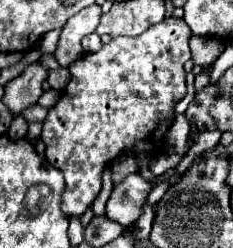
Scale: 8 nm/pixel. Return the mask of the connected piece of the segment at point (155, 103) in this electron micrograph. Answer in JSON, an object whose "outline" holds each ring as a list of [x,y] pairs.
{"outline":[[[165,18],[157,26],[151,26],[145,34],[135,38],[113,38],[109,44],[103,44],[99,52],[81,54],[71,66],[71,80],[61,92],[57,104],[49,110],[41,140],[47,146],[47,160],[63,172],[65,190],[61,210],[69,216],[83,216],[87,206],[97,198],[101,190],[101,172],[121,154],[159,154],[163,146],[163,136],[173,124],[173,106],[187,94],[185,70],[183,64],[191,58],[189,30],[183,18]]]}

